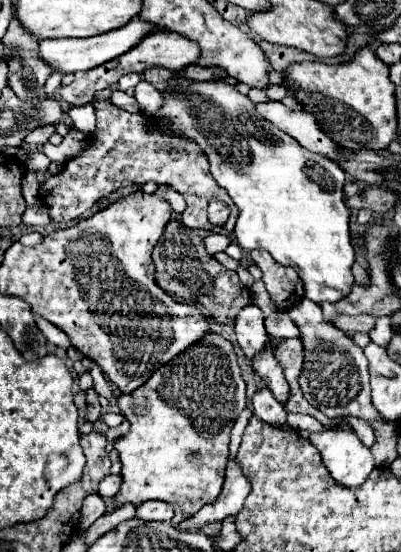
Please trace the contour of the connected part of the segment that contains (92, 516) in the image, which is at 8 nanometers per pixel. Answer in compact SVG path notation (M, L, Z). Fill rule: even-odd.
M90 495L90 497L86 497L86 501L84 501L84 505L82 505L82 517L80 517L80 523L78 523L78 527L84 531L84 529L88 529L100 515L104 515L106 513L106 503L102 501L102 497L98 497L98 495Z

